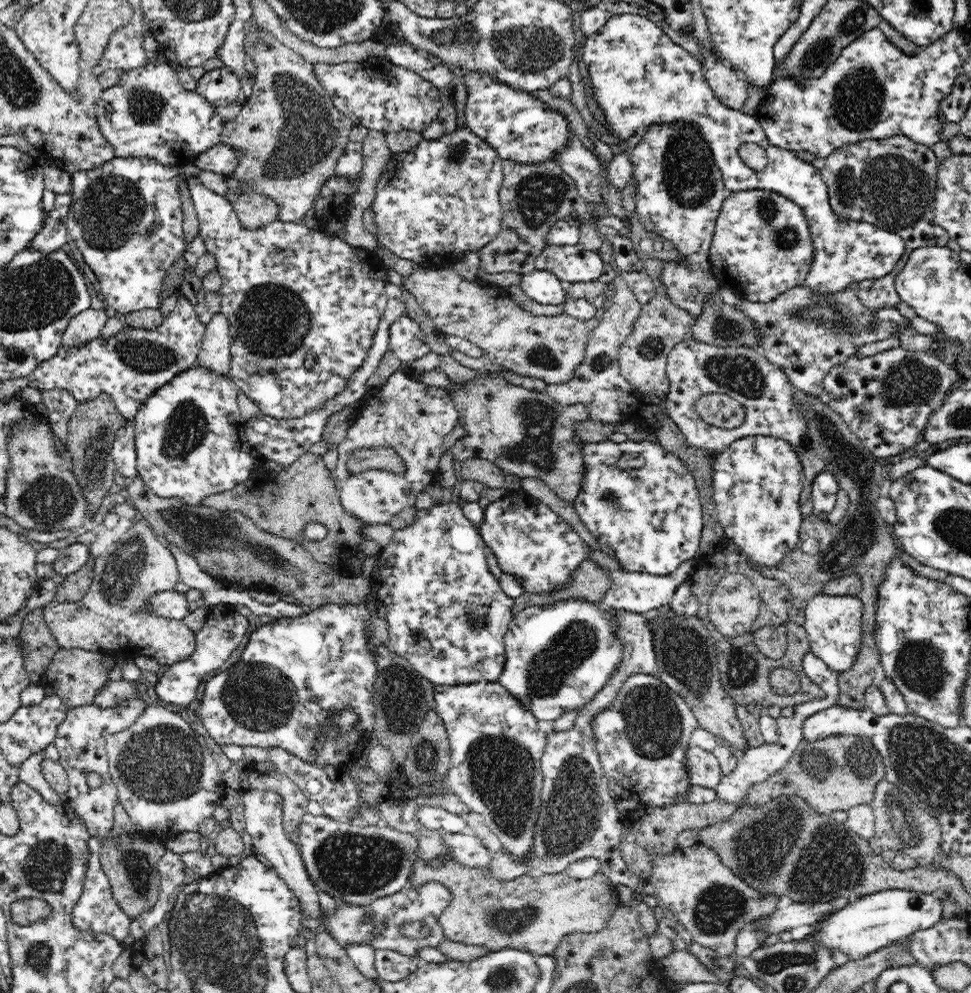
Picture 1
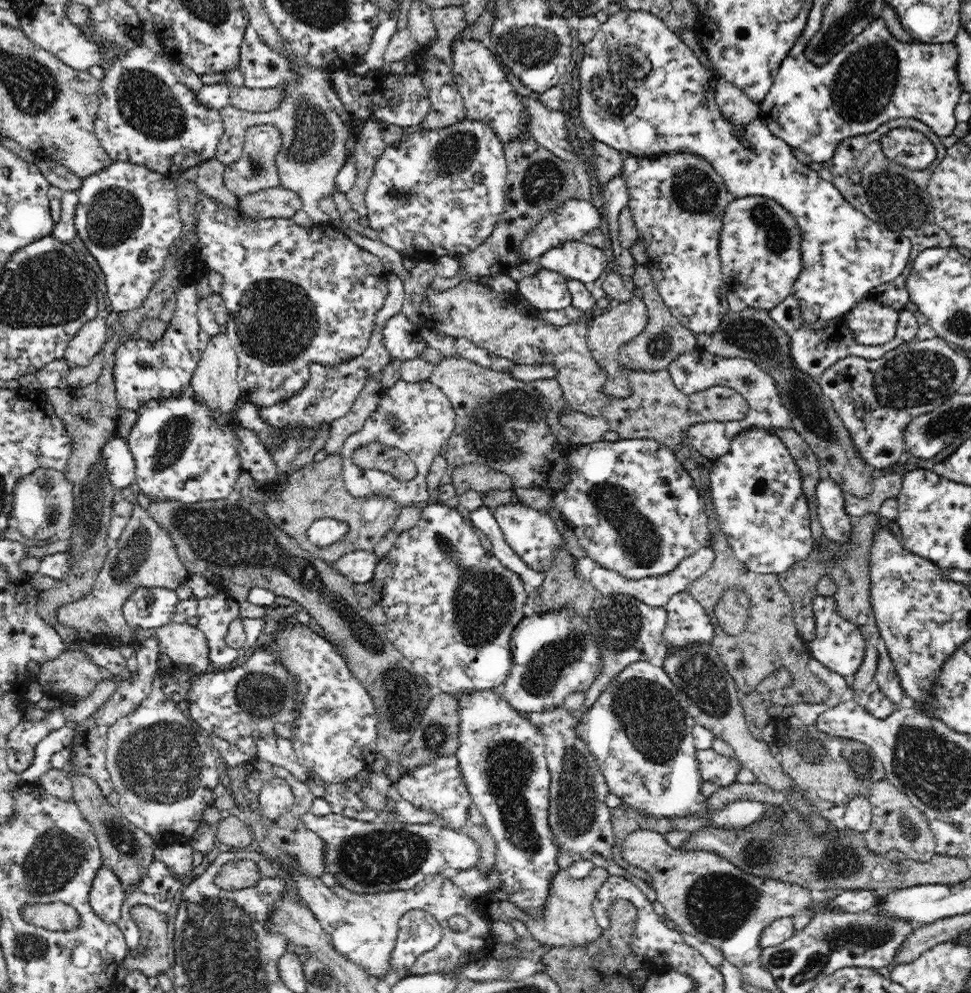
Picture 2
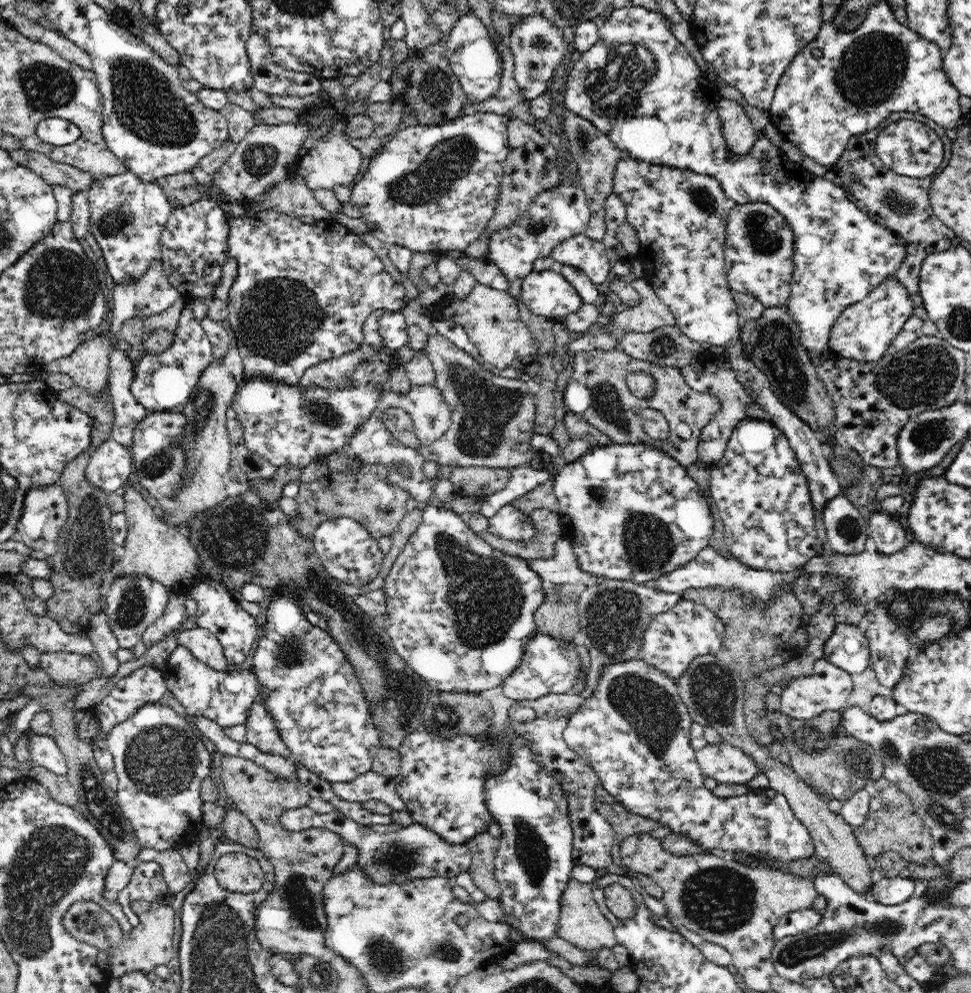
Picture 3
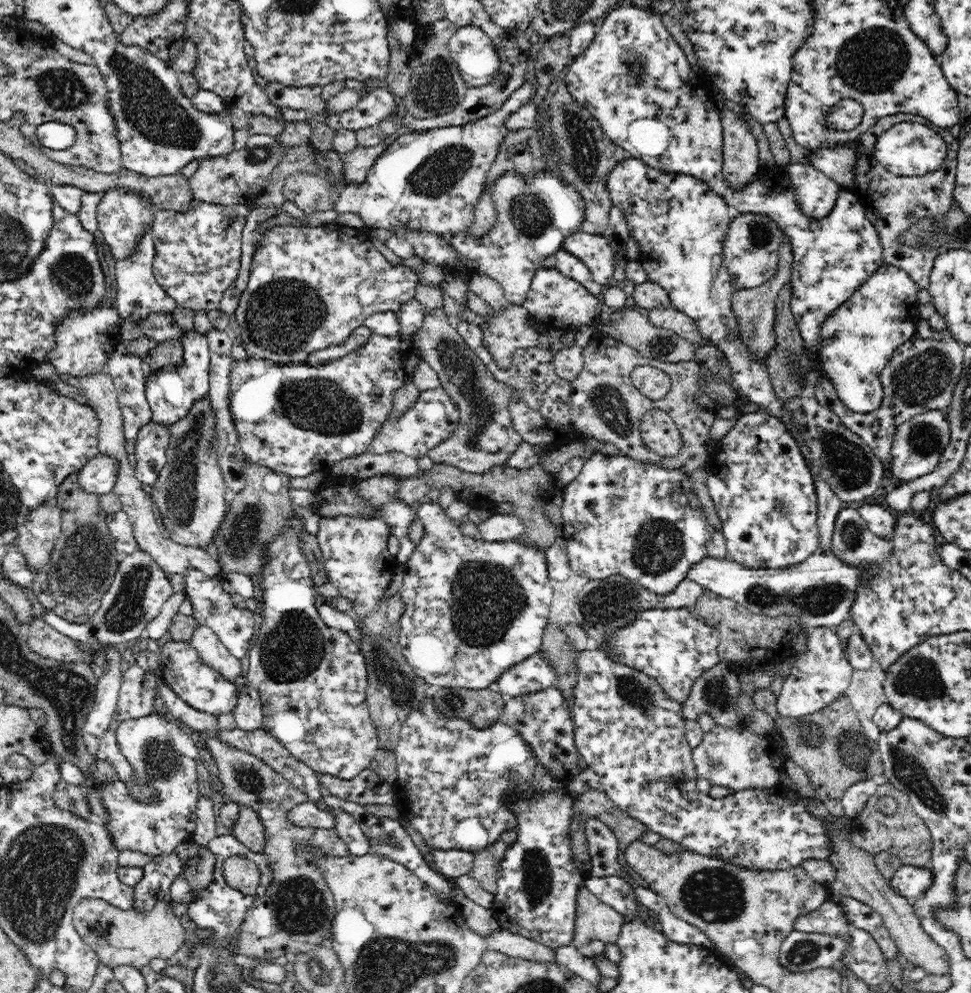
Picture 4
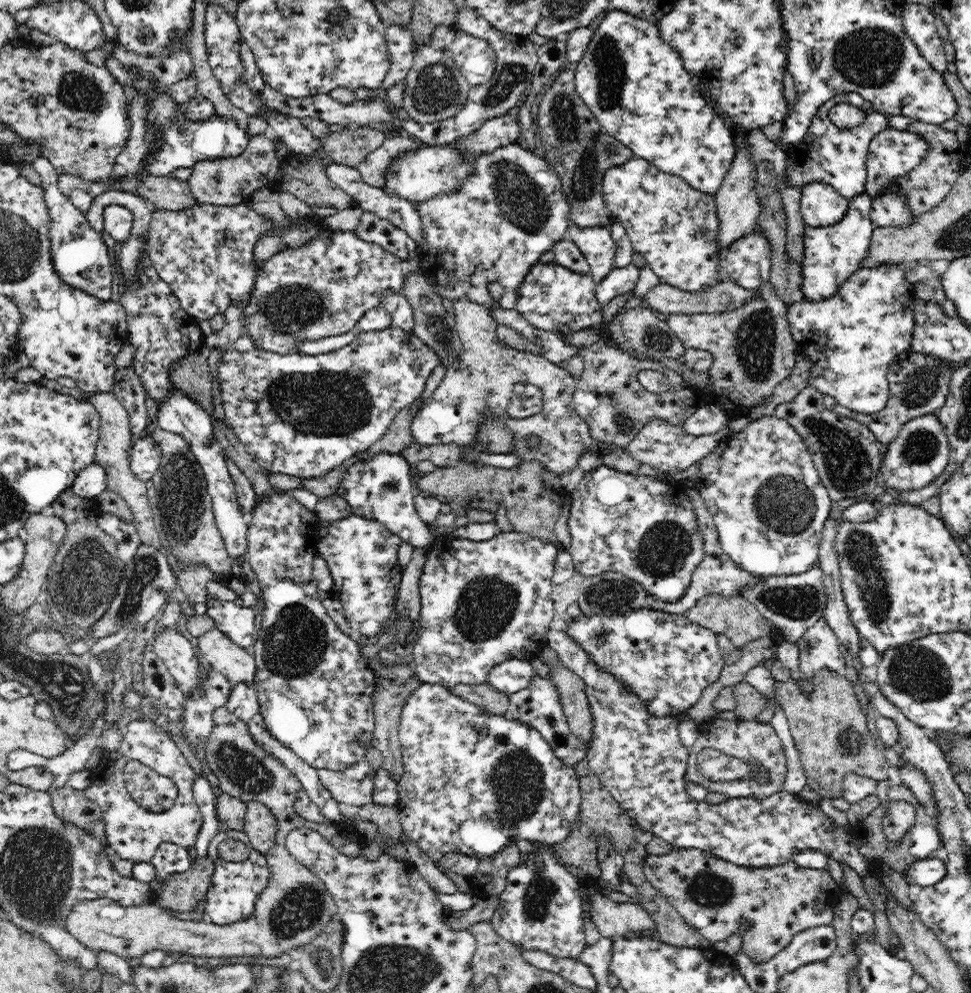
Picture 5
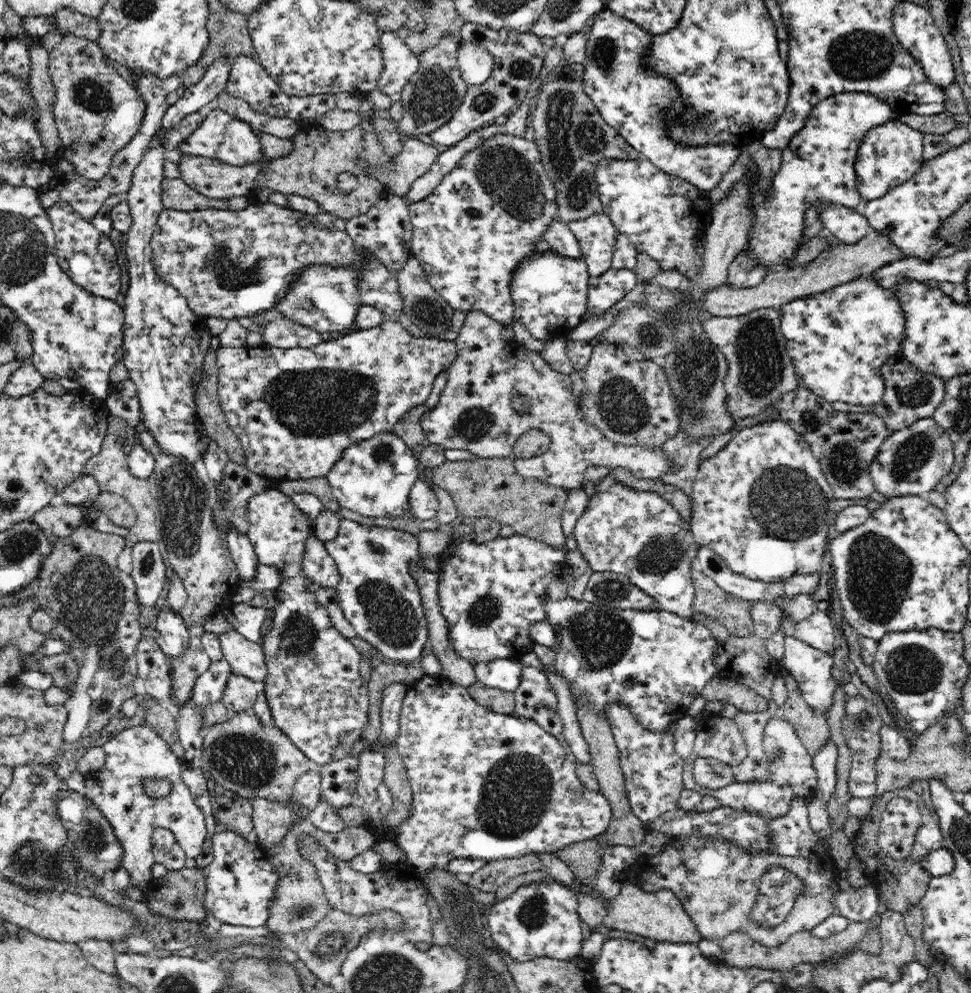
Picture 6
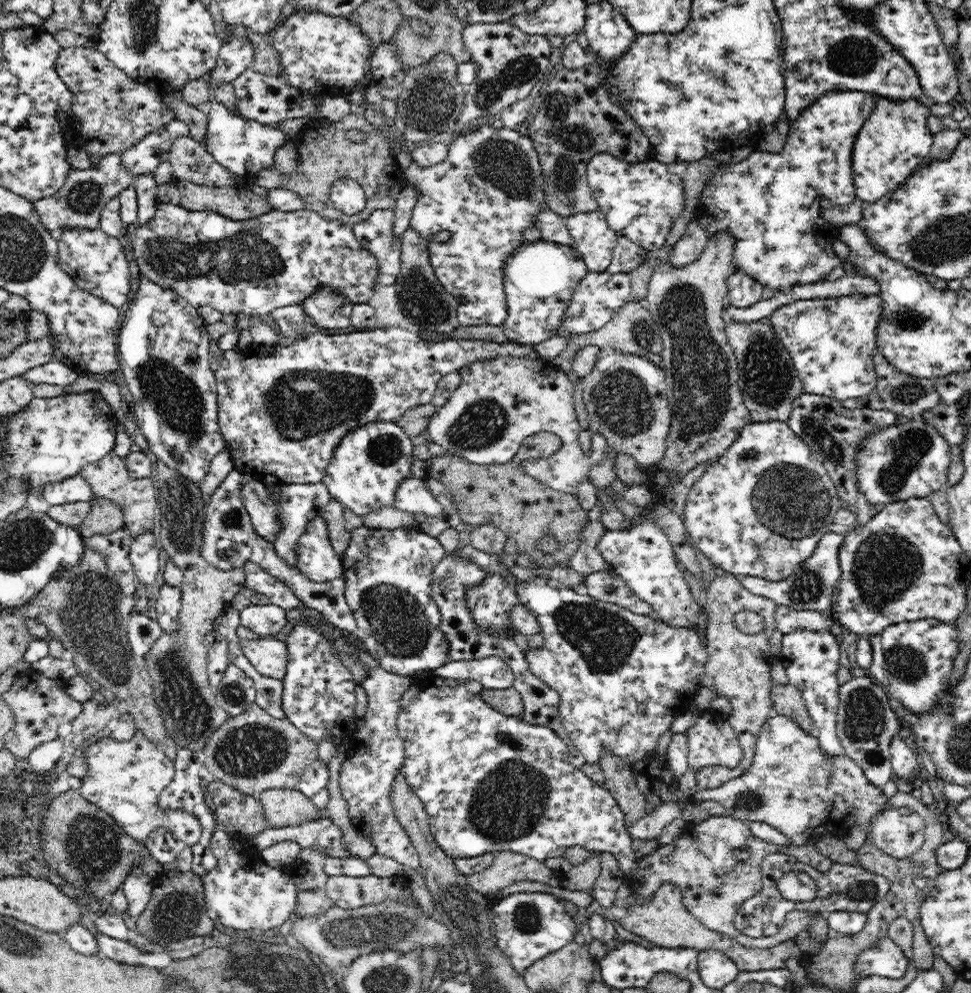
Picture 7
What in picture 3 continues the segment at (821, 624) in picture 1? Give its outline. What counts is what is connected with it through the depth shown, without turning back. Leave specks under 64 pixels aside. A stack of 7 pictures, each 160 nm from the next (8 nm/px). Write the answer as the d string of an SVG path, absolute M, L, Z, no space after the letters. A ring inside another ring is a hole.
M836 623L834 632L827 638L823 648L823 658L827 659L834 666L845 670L848 674L860 674L868 669L868 660L871 652L869 649L869 642L866 635L858 625Z

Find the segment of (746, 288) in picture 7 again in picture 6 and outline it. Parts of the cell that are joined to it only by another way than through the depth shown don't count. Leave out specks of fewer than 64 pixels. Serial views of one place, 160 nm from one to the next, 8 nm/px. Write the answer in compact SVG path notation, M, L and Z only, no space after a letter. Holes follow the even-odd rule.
M742 251L729 266L727 284L733 288L755 288L762 283L768 271L766 266L757 264L748 252Z

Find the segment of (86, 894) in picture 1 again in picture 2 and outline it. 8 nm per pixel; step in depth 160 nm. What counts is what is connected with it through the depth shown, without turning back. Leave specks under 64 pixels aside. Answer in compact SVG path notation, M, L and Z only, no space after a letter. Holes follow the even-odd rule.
M106 866L100 867L89 892L90 906L98 918L110 924L117 924L124 898L125 890L119 878Z

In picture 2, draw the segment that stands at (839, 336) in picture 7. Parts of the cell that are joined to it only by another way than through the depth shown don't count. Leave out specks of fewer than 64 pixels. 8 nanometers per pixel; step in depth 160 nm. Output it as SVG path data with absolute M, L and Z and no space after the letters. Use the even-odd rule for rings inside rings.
M864 300L846 313L846 323L856 342L875 347L895 337L899 314L900 310Z

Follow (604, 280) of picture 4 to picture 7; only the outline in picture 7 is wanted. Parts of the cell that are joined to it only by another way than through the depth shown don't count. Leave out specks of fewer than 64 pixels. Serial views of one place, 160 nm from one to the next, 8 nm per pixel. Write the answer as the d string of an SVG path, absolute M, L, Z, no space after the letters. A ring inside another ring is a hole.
M598 208L594 212L576 214L575 216L564 218L563 222L574 240L573 248L582 255L587 269L589 271L606 271L611 264L617 238L620 235L609 228L602 211Z

